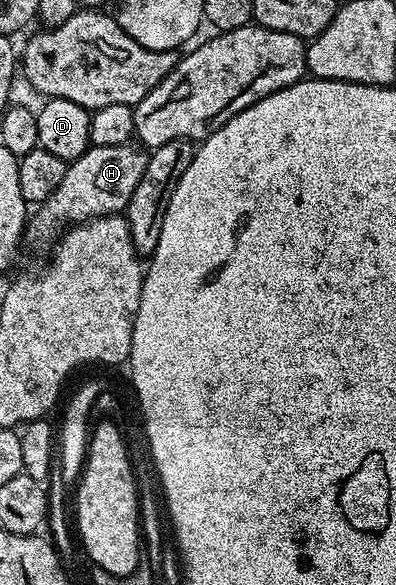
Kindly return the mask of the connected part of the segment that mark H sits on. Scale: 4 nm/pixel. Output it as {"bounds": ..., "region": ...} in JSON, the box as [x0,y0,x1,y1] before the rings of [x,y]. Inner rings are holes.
{"bounds":[27,144,148,251],"region":[[[136,144],[89,145],[82,157],[68,163],[68,171],[66,176],[62,176],[62,184],[58,184],[58,188],[45,202],[39,203],[37,210],[40,211],[37,214],[35,211],[27,219],[27,241],[30,240],[38,249],[47,251],[70,224],[127,211],[130,196],[134,196],[134,188],[138,188],[138,180],[142,180],[147,163],[148,154]]]}

